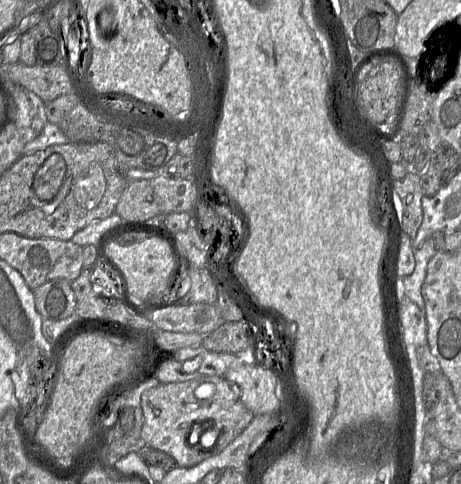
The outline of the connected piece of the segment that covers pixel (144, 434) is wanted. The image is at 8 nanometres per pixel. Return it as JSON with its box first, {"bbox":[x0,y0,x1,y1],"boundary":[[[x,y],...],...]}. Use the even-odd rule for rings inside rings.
{"bbox":[141,376,255,467],"boundary":[[[219,376],[200,377],[169,384],[160,383],[143,392],[141,407],[143,412],[141,439],[147,446],[169,454],[179,467],[195,466],[204,459],[220,453],[244,431],[255,416],[242,403],[239,387]],[[190,431],[198,431],[194,446],[188,444]],[[211,436],[216,437],[215,444],[203,447],[202,444],[209,441]]]}

